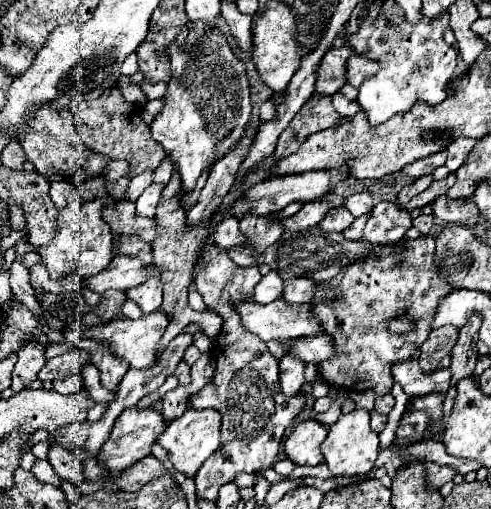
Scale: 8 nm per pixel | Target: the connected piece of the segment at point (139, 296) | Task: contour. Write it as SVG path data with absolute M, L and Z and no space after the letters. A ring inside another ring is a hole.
M150 278L144 286L128 290L126 296L130 300L134 300L144 314L156 312L162 304L162 282L160 282L160 278Z

